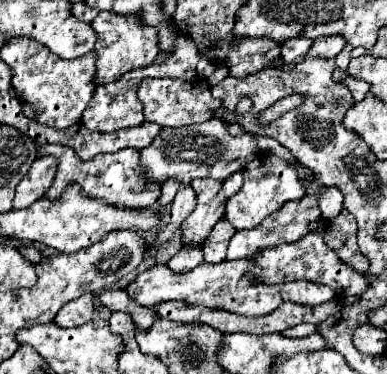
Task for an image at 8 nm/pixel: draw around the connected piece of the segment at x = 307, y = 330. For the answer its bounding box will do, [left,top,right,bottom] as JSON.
[282,325,317,338]

